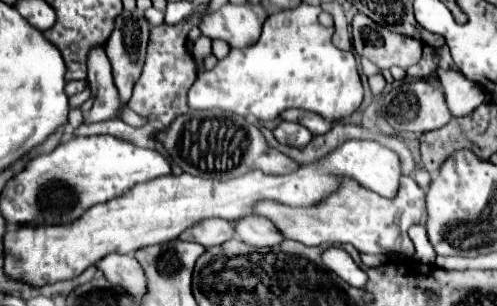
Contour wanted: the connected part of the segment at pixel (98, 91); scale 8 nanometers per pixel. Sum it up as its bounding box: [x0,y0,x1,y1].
[86,49,120,123]

